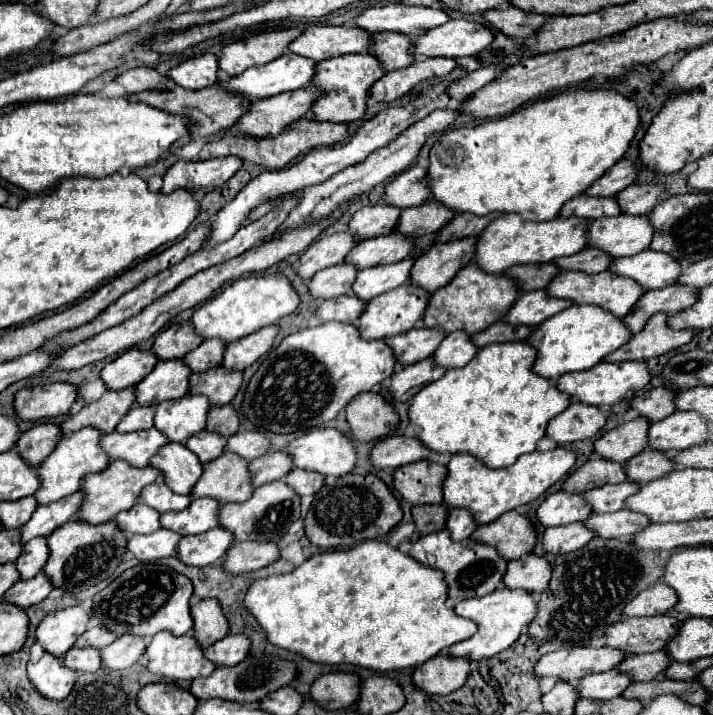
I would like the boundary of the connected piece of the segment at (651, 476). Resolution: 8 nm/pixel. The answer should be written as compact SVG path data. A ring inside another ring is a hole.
M644 448L640 454L636 454L634 458L630 458L624 464L626 478L630 482L638 484L638 486L668 474L672 468L674 466L664 452L656 452L656 450L650 450L650 448Z

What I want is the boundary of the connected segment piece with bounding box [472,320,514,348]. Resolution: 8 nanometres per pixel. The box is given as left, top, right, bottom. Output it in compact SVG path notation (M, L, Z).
M500 320L500 322L492 324L490 328L486 328L484 332L474 334L472 342L474 342L476 348L484 348L484 346L494 344L494 342L510 342L512 338L514 338L514 328Z

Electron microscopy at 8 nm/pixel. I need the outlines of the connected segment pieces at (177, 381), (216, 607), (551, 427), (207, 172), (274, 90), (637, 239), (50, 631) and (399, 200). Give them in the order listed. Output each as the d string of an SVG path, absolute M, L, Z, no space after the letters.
M160 360L154 370L134 386L136 404L156 406L164 400L182 398L188 394L190 370L182 360Z
M202 600L190 610L194 628L192 636L200 648L212 646L216 640L222 640L228 634L228 620L222 614L222 608L216 600Z
M572 402L560 416L554 416L546 428L546 436L558 446L568 446L572 442L588 440L602 430L608 414L600 412L596 406L584 406L582 402Z
M224 156L212 160L178 160L166 174L162 192L172 192L176 188L220 188L228 182L234 172L242 166L242 158Z
M290 52L290 54L284 54L284 56L276 58L274 62L268 62L268 64L262 64L262 66L254 66L254 68L246 70L240 76L222 78L218 82L222 86L228 86L228 90L246 96L248 100L260 100L260 98L276 96L276 94L282 94L282 92L288 92L288 90L304 88L304 86L308 86L312 82L314 74L316 74L316 60L304 58L304 56L298 56L298 54Z
M618 214L590 222L586 230L586 246L602 250L610 258L634 256L648 248L652 234L654 228L646 216Z
M82 606L48 614L36 628L36 642L42 644L48 654L62 658L74 646L76 638L84 634L88 620L90 614Z
M414 166L394 176L386 184L382 202L404 210L404 208L420 206L422 202L426 202L426 198L428 198L428 190L424 190L424 168Z

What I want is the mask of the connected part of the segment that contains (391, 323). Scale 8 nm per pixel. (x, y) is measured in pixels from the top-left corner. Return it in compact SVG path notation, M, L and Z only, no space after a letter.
M408 282L396 290L384 292L366 302L366 310L362 312L362 316L358 320L360 336L364 340L382 340L386 336L396 336L400 332L408 332L422 320L426 304L428 304L428 292L424 292L422 288L416 288Z

